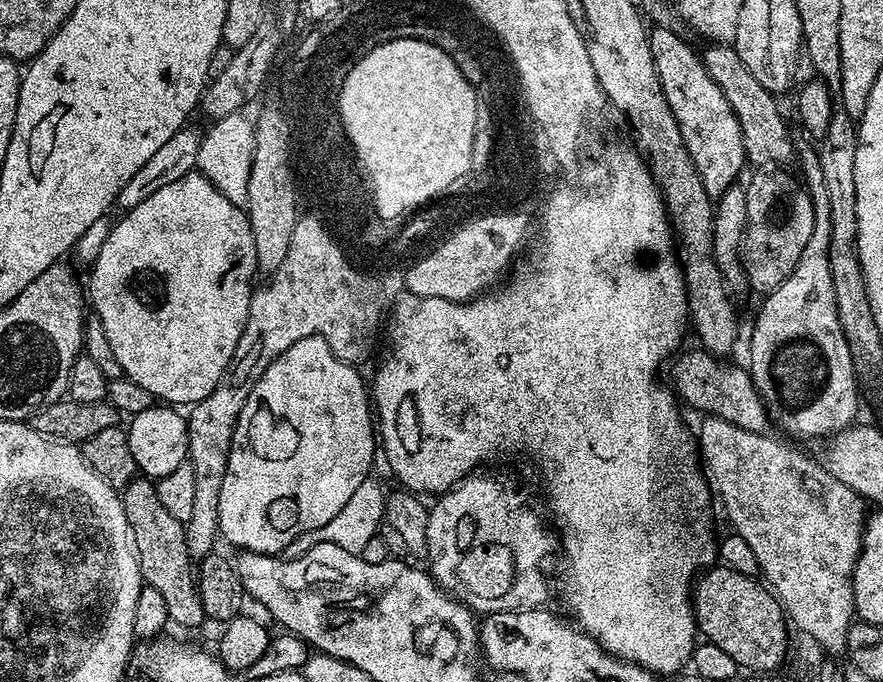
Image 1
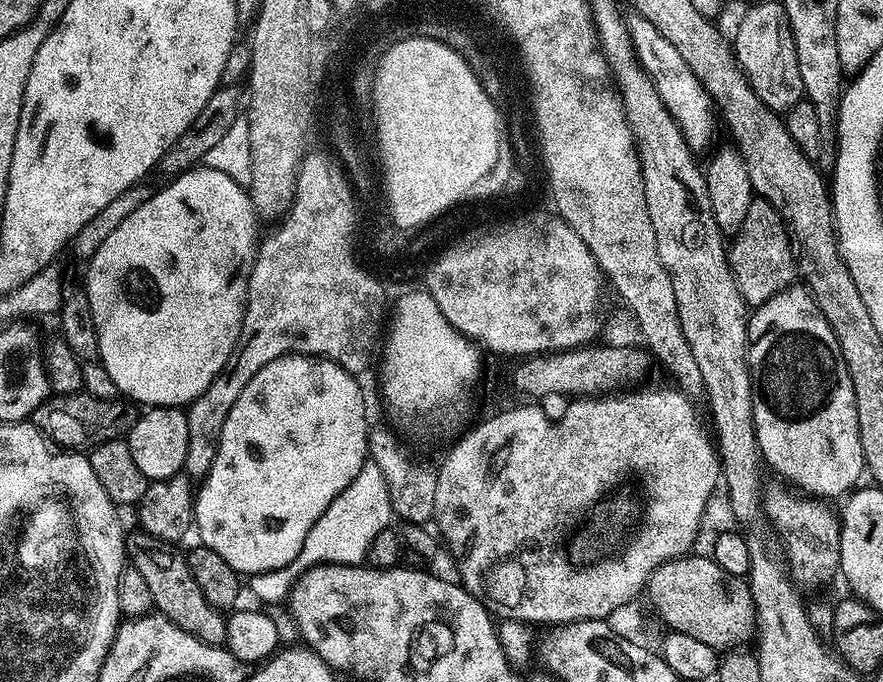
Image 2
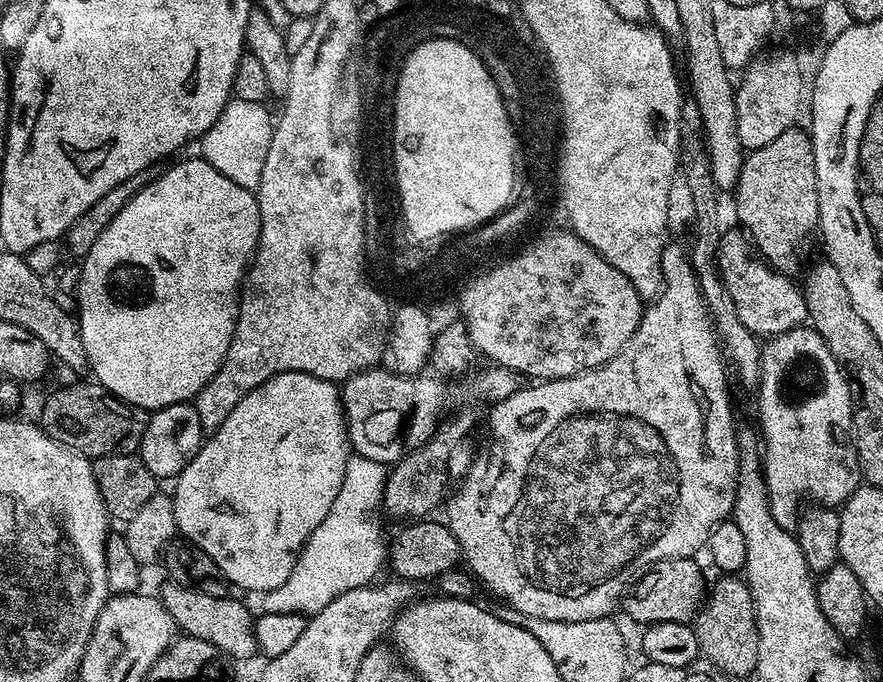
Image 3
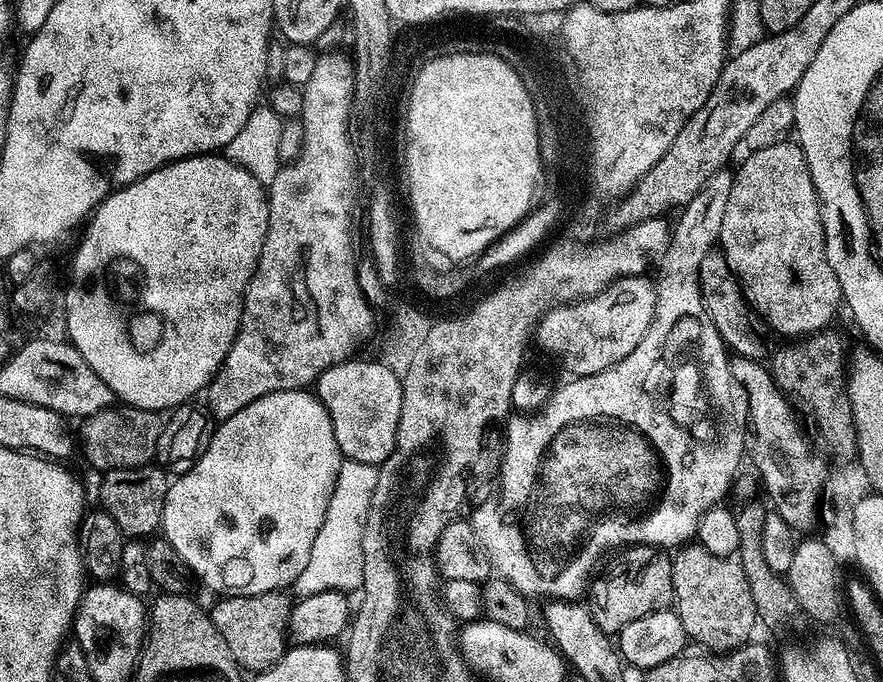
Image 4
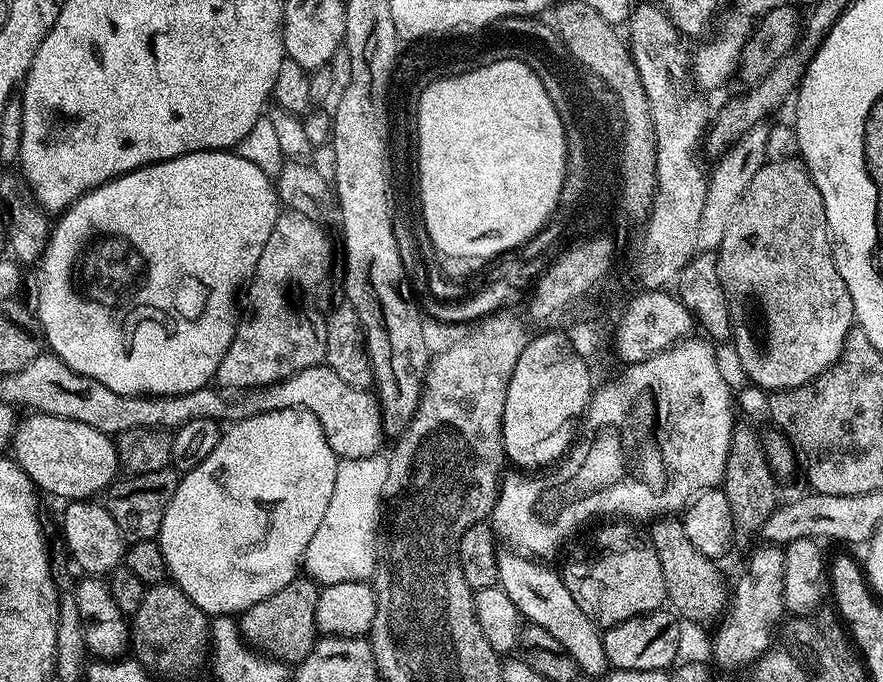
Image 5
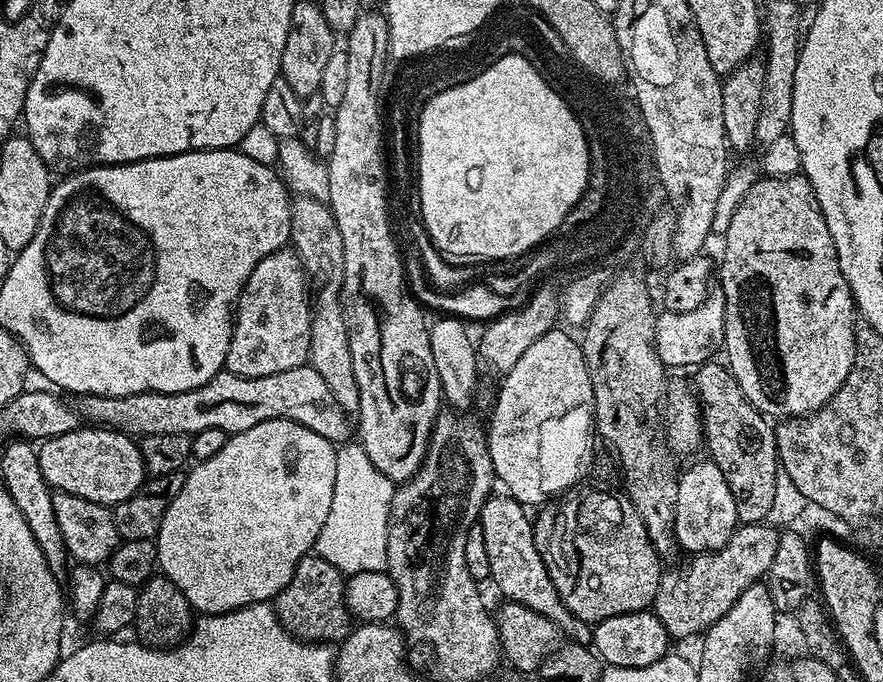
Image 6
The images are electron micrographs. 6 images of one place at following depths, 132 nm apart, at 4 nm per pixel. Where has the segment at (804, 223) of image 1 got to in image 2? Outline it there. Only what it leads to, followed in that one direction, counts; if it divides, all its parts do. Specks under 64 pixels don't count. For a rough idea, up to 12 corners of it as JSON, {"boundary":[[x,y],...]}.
{"boundary":[[752,199],[728,263],[748,305],[797,279],[786,221]]}

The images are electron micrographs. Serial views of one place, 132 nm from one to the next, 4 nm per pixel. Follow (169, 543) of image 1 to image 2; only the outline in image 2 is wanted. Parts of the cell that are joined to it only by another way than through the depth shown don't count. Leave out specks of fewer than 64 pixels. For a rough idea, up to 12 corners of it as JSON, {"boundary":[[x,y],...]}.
{"boundary":[[140,536],[127,541],[155,611],[207,644],[226,640],[185,553]]}

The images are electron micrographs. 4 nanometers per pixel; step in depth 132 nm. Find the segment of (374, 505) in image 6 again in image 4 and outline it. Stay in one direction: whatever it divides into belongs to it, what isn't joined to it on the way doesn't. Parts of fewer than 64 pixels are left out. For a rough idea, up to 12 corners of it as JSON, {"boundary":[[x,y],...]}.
{"boundary":[[341,459],[297,597],[363,585],[377,465]]}

